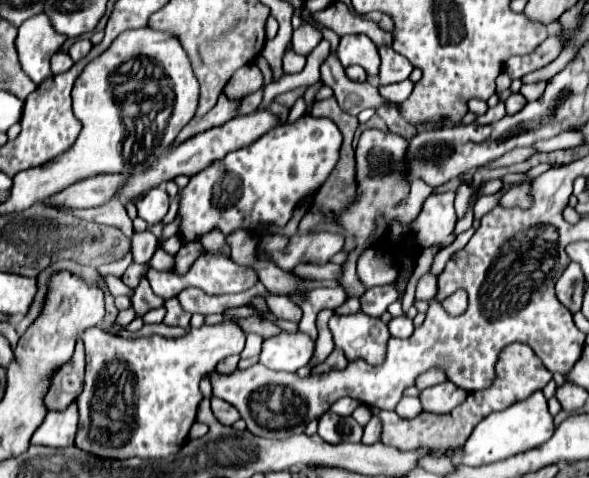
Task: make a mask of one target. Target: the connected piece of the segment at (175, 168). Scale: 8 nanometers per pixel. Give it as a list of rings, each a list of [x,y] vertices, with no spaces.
[[[262,110],[262,112],[254,112],[254,114],[244,114],[244,116],[232,118],[232,120],[228,120],[222,126],[210,128],[210,130],[206,130],[206,132],[190,138],[190,140],[186,140],[184,144],[180,144],[180,146],[176,146],[172,150],[166,150],[162,154],[162,158],[158,158],[158,162],[154,166],[150,166],[148,170],[130,176],[126,180],[126,184],[124,184],[124,188],[120,190],[120,198],[134,198],[134,196],[138,196],[140,192],[144,192],[148,188],[154,188],[154,186],[158,186],[162,182],[168,182],[168,180],[176,178],[178,174],[192,176],[192,174],[200,172],[202,168],[206,168],[208,164],[212,164],[214,160],[224,158],[228,152],[234,152],[234,150],[250,146],[254,140],[258,140],[270,128],[274,128],[278,124],[280,124],[280,120],[278,120],[276,114],[272,114],[270,110]]]

